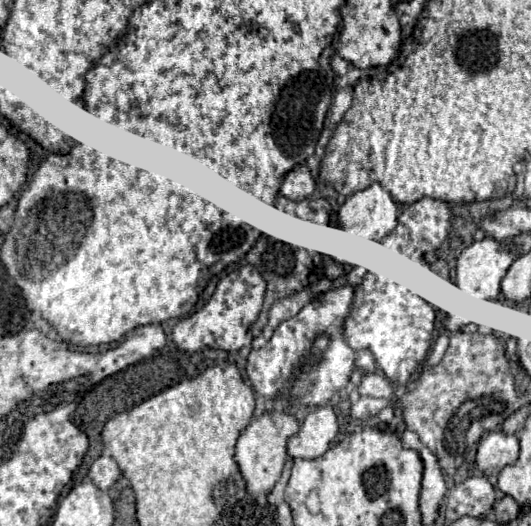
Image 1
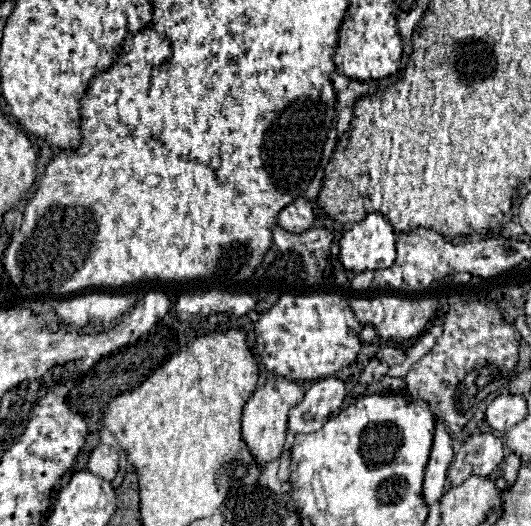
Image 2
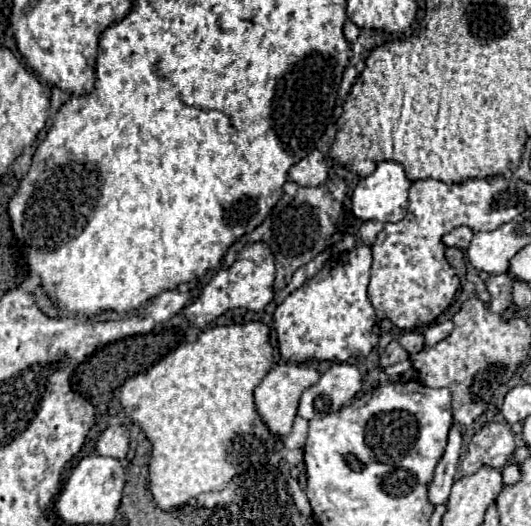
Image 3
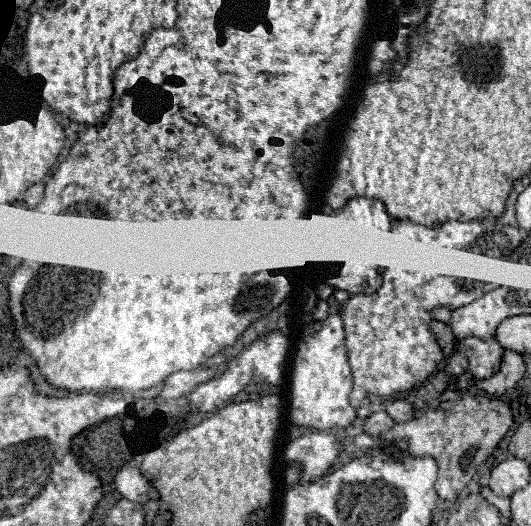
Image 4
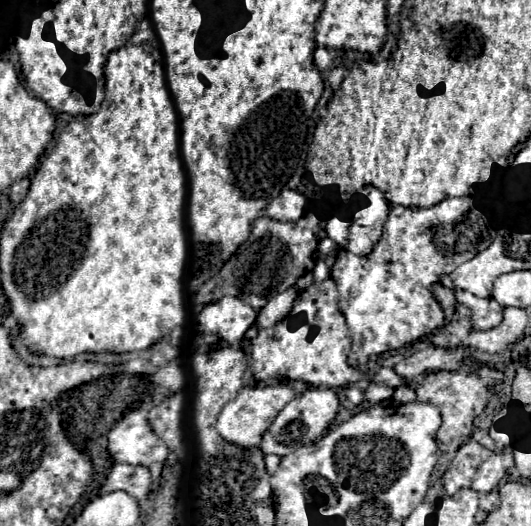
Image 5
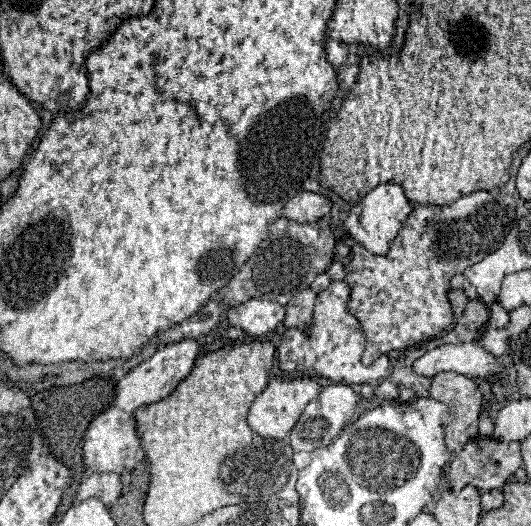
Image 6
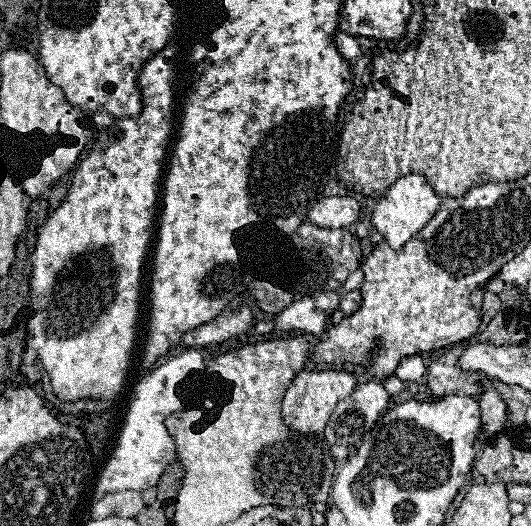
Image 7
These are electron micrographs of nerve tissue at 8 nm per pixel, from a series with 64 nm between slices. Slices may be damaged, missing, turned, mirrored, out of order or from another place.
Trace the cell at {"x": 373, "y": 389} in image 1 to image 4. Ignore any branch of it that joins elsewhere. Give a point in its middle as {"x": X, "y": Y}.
{"x": 403, "y": 412}

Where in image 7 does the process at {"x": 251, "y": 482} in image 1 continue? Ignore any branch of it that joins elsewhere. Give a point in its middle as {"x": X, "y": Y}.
{"x": 309, "y": 403}

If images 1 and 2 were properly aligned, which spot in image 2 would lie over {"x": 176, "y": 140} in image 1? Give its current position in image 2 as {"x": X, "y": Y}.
{"x": 171, "y": 168}

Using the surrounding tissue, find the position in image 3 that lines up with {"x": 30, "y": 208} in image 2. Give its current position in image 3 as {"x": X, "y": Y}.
{"x": 41, "y": 155}

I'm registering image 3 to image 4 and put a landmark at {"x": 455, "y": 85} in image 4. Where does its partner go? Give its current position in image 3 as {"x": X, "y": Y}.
{"x": 463, "y": 39}

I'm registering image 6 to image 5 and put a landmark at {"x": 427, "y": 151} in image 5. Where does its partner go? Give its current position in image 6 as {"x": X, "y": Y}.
{"x": 442, "y": 150}

